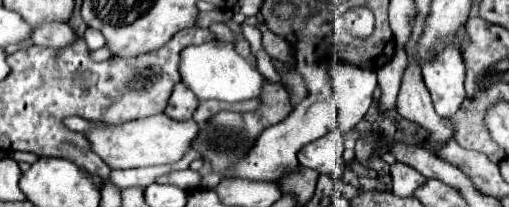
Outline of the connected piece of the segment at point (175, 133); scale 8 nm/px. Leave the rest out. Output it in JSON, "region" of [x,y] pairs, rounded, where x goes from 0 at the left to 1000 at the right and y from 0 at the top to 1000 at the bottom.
{"region":[[[324,546],[265,575],[257,594],[238,594],[222,614],[191,614],[159,565],[132,565],[124,604],[139,633],[163,633],[179,681],[183,729],[218,807],[218,816],[257,816],[257,807],[301,807],[301,797],[332,797],[360,768],[360,749],[375,720],[391,614],[375,585],[340,585]]]}

